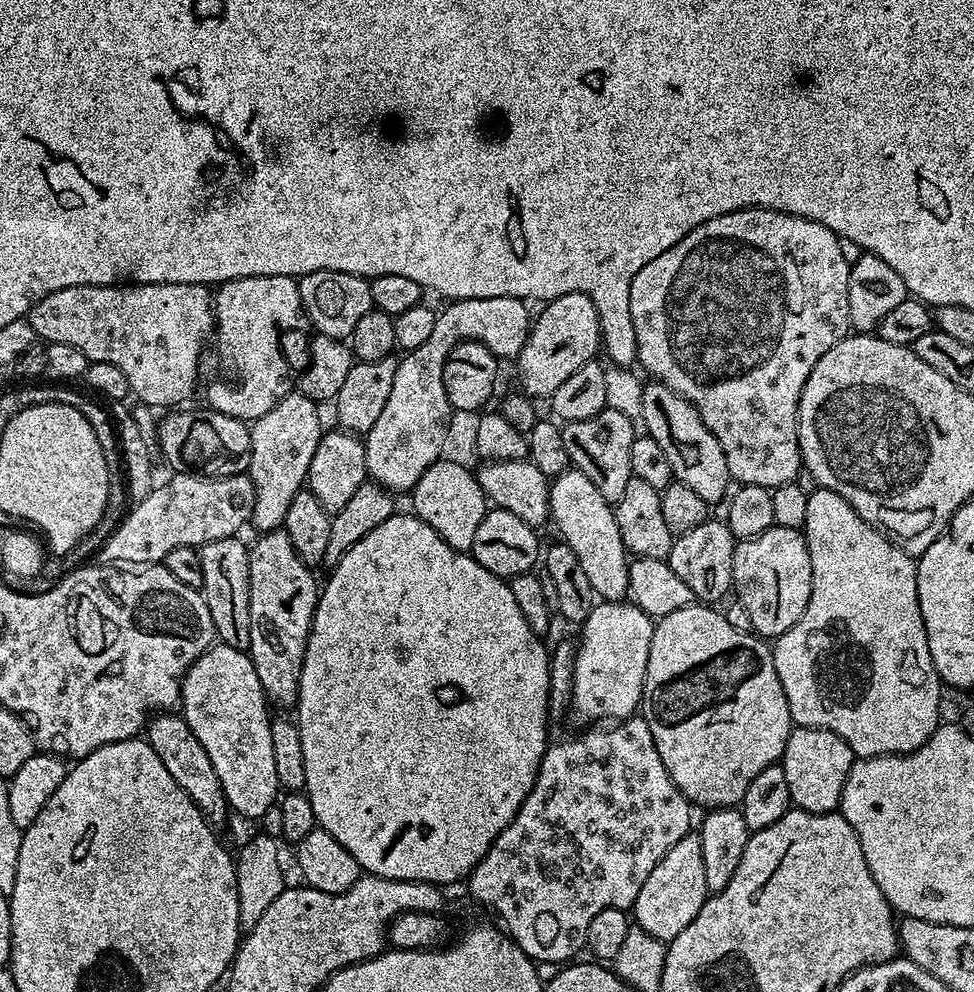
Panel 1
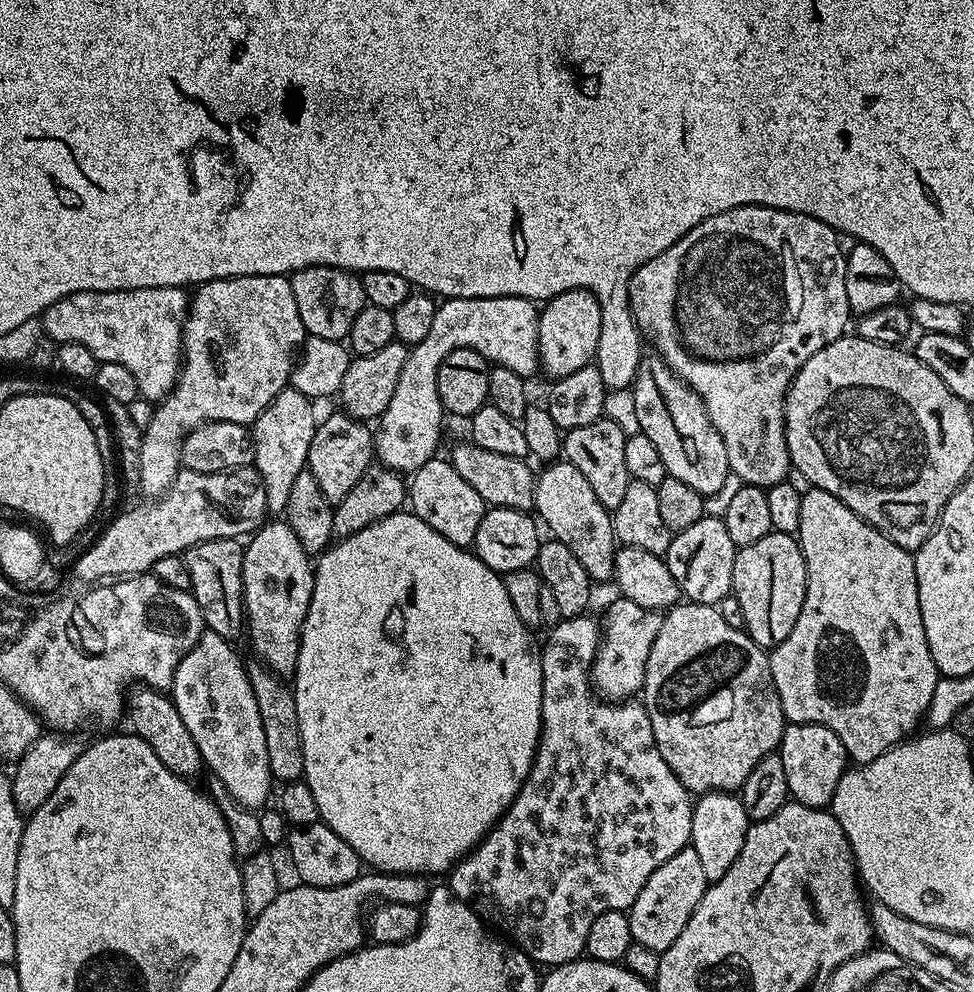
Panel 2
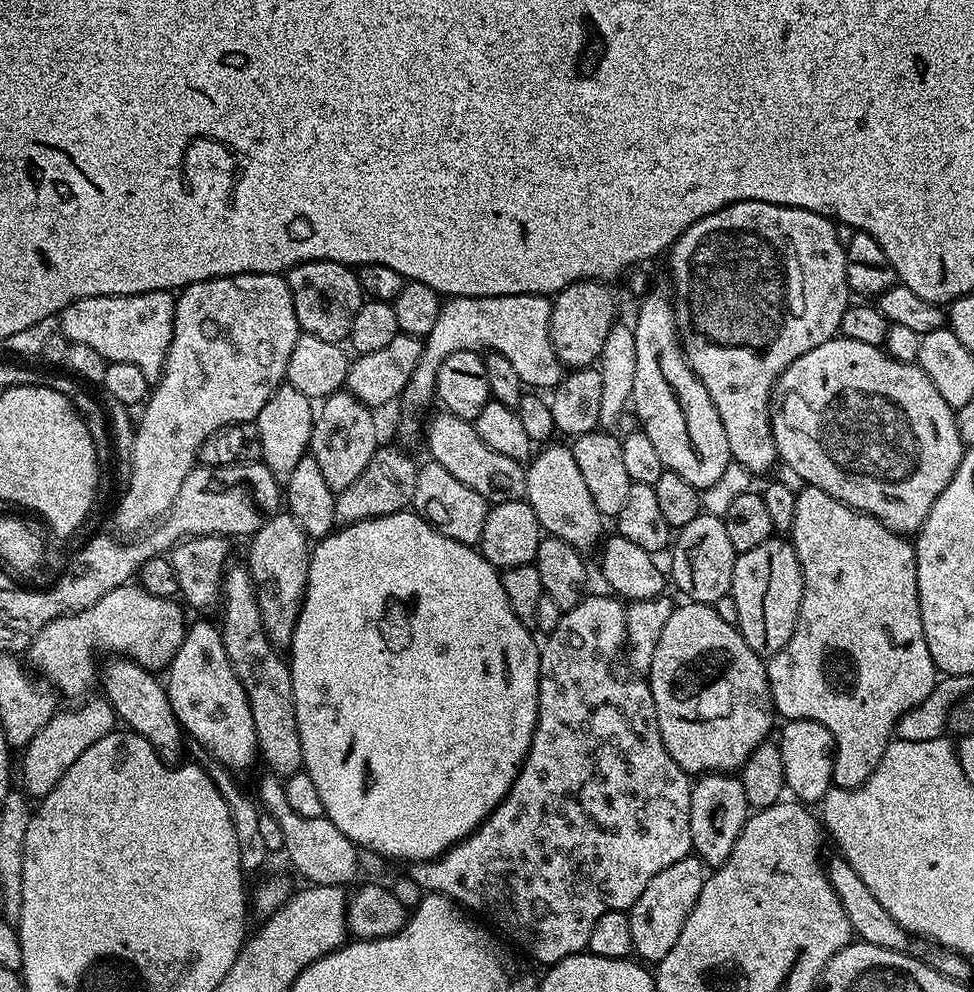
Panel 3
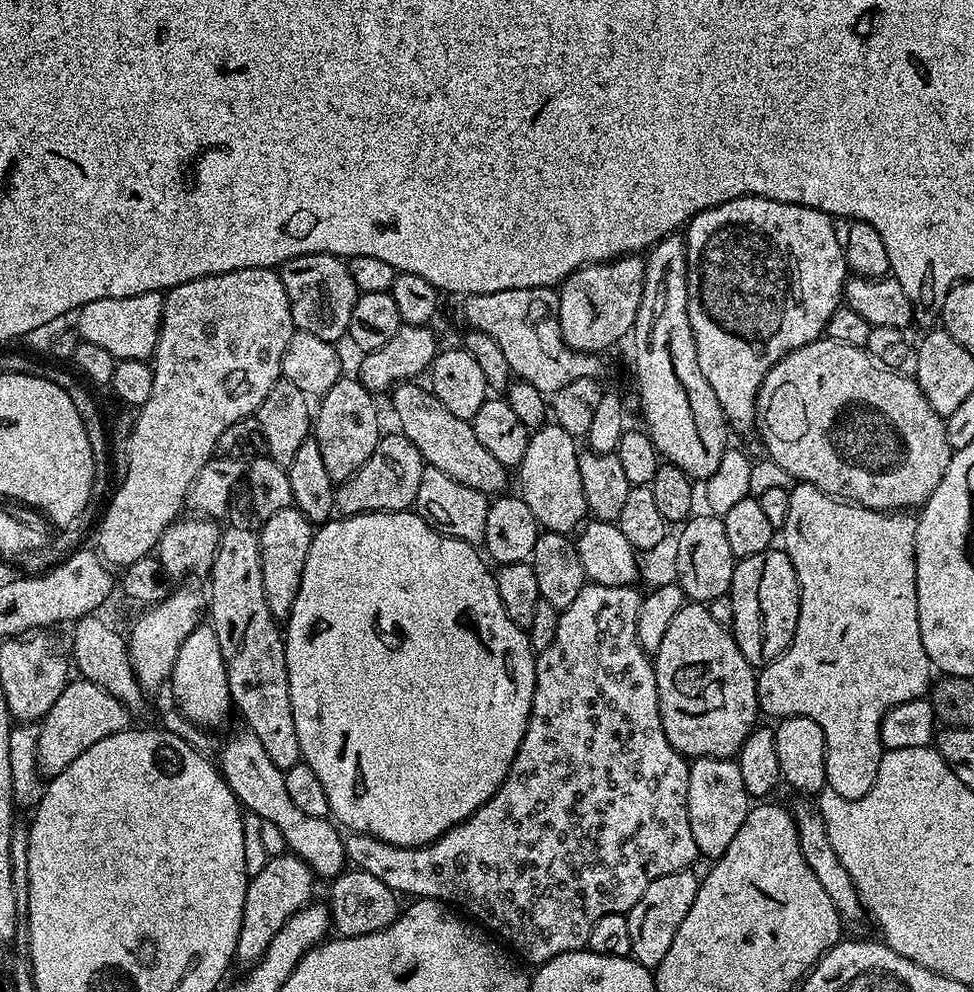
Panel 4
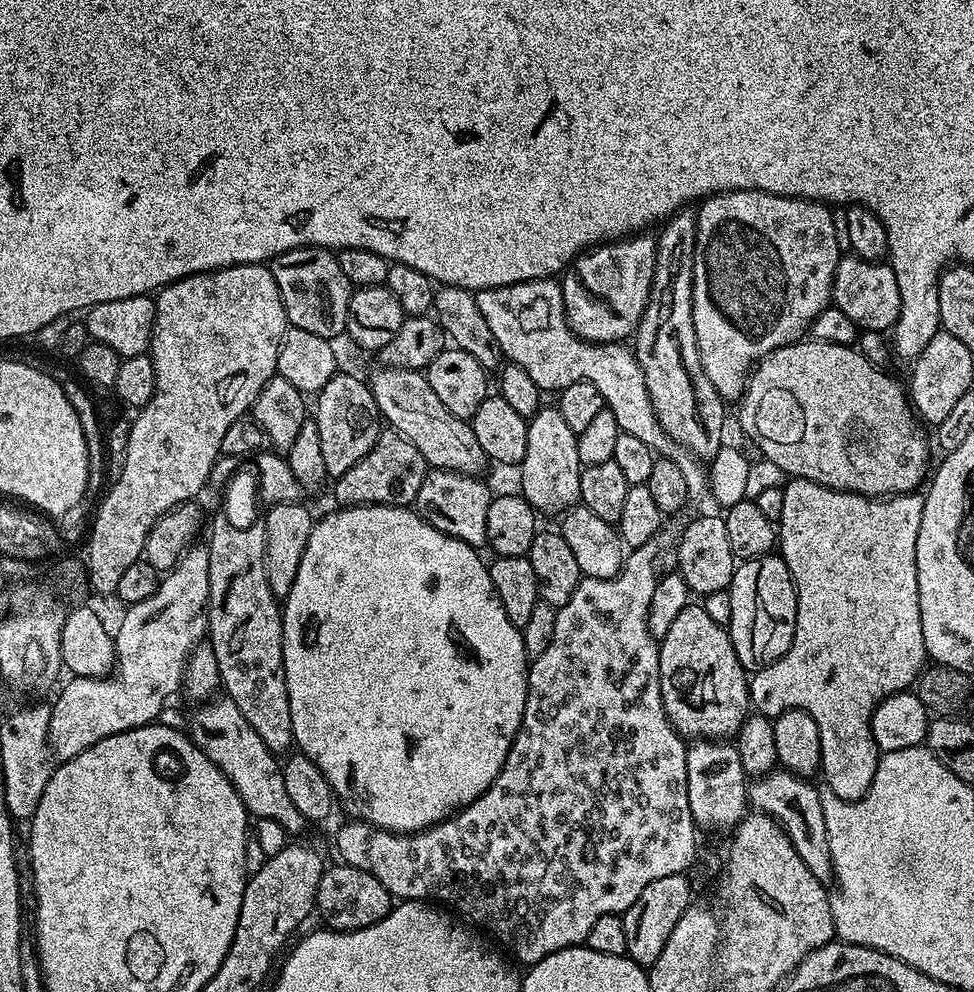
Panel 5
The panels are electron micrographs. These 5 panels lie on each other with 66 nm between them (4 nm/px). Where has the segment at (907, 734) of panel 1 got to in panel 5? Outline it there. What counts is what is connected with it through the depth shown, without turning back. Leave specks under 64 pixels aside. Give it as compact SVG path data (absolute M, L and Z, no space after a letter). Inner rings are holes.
M789 479L785 483L782 494L782 514L778 521L778 555L784 559L792 575L796 587L796 629L794 642L790 650L775 664L766 668L755 669L748 682L748 698L751 707L763 716L773 718L788 712L792 708L801 708L818 726L818 738L822 746L820 772L826 783L827 791L833 792L843 800L860 800L874 782L874 774L878 770L878 762L882 755L880 747L874 742L872 733L872 715L887 696L896 692L911 689L916 677L926 667L926 653L922 638L922 618L918 606L918 566L916 565L916 547L918 546L918 526L922 526L922 510L924 496L920 494L897 494L887 498L859 496L853 492L839 492L833 488L824 488L809 480Z

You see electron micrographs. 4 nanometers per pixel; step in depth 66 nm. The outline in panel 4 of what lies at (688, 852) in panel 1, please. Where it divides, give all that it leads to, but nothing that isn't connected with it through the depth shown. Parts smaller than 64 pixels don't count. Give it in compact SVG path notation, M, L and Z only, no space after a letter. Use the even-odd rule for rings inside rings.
M685 870L654 878L654 882L646 886L642 898L634 902L634 906L626 914L630 922L631 959L655 970L662 958L666 958L666 950L670 950L670 942L674 942L674 934L678 934L678 926L682 926L682 918L686 918L690 906L694 906L694 894L698 894L700 889L700 880L694 873L695 871Z

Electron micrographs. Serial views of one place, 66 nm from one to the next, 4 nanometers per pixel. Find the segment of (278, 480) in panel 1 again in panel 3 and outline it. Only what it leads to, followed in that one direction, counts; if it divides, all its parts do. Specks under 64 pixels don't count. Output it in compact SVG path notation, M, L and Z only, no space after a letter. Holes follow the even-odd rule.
M287 382L280 385L270 394L266 406L255 418L258 438L260 439L259 459L277 478L286 478L293 473L301 458L309 455L312 443L312 421L314 404L302 390L294 390Z

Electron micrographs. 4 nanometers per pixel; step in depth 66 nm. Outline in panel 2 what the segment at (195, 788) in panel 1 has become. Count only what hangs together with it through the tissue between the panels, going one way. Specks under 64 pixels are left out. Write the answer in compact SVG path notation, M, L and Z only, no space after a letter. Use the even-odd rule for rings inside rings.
M147 686L133 687L126 696L126 720L132 723L131 731L141 736L150 750L158 754L158 762L162 762L166 770L185 778L196 778L199 772L205 771L202 754L190 730L186 730L186 722L182 722L182 714L178 714L171 695Z

